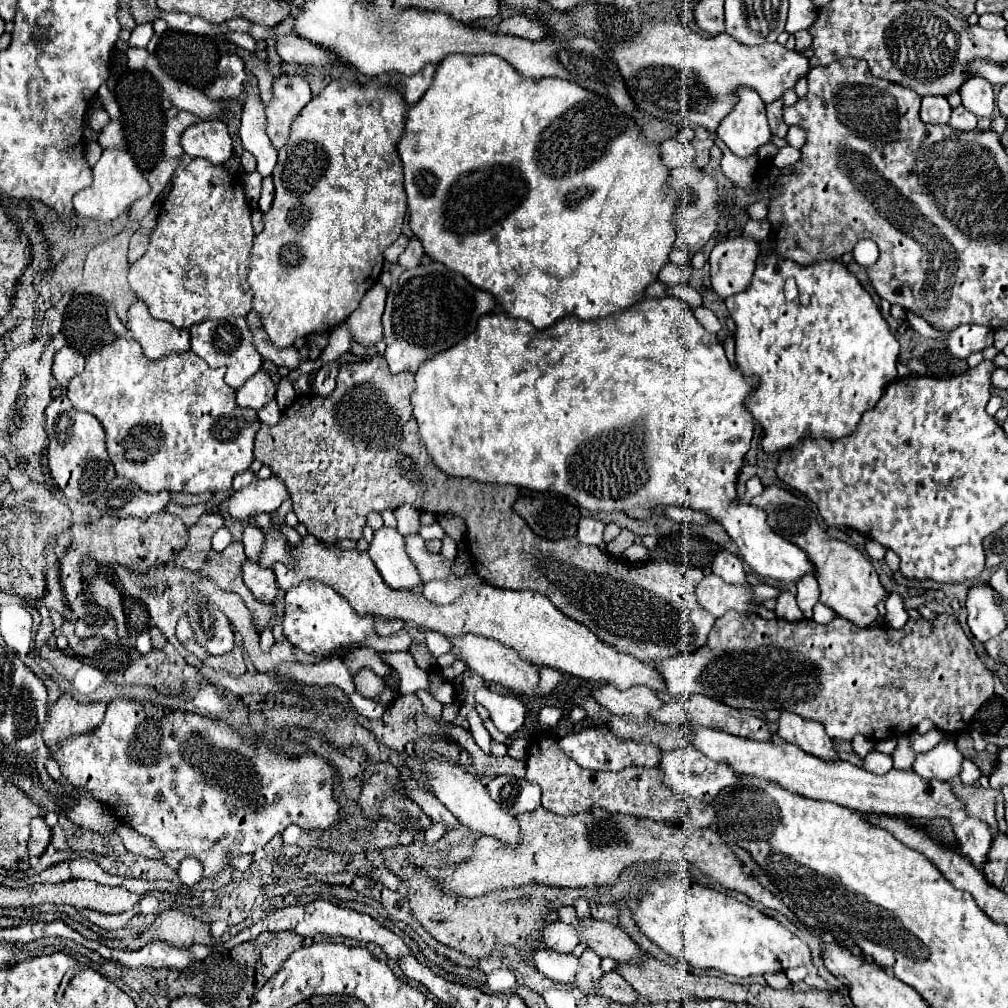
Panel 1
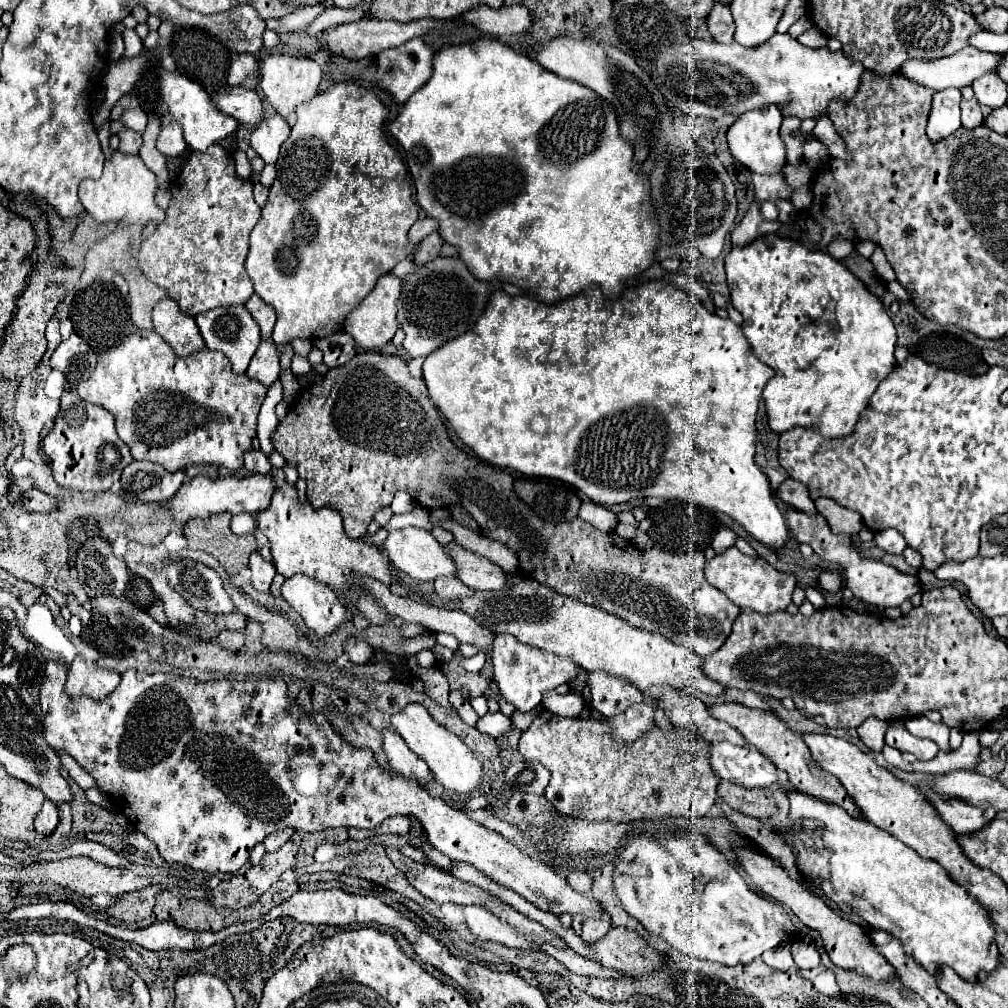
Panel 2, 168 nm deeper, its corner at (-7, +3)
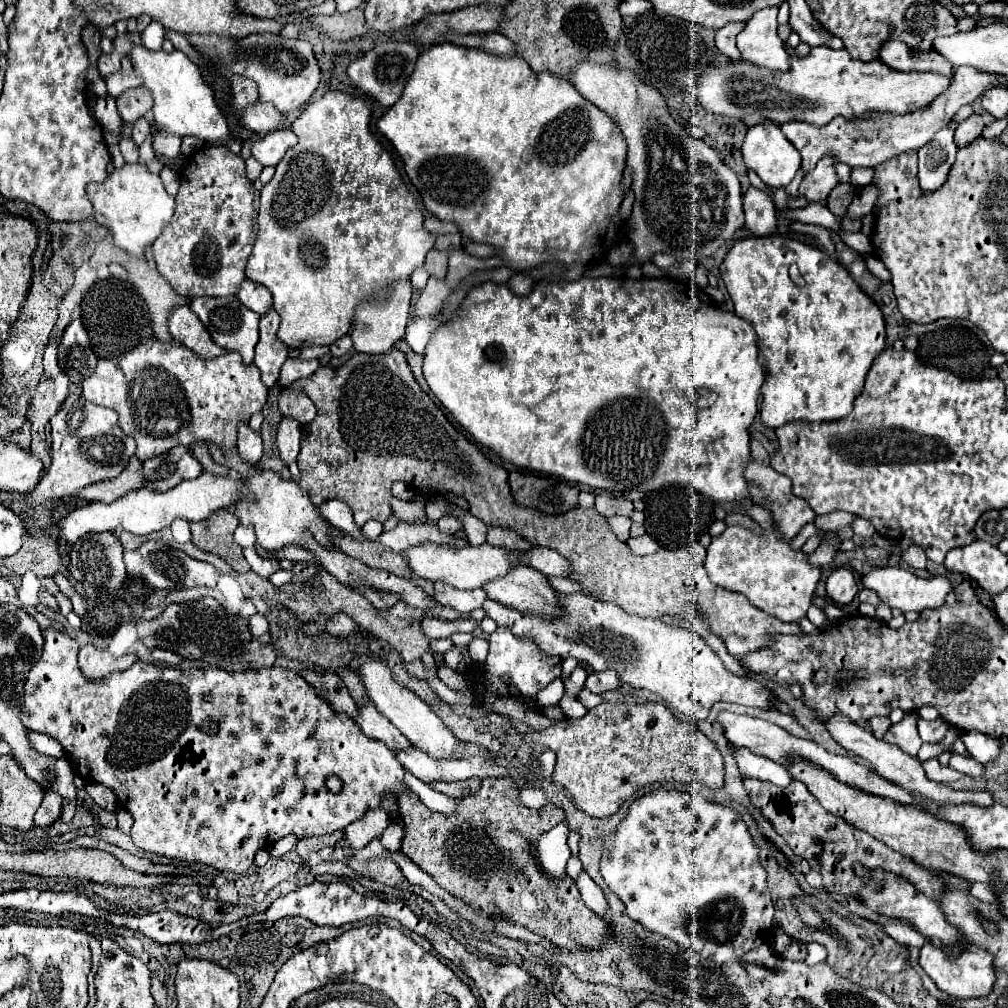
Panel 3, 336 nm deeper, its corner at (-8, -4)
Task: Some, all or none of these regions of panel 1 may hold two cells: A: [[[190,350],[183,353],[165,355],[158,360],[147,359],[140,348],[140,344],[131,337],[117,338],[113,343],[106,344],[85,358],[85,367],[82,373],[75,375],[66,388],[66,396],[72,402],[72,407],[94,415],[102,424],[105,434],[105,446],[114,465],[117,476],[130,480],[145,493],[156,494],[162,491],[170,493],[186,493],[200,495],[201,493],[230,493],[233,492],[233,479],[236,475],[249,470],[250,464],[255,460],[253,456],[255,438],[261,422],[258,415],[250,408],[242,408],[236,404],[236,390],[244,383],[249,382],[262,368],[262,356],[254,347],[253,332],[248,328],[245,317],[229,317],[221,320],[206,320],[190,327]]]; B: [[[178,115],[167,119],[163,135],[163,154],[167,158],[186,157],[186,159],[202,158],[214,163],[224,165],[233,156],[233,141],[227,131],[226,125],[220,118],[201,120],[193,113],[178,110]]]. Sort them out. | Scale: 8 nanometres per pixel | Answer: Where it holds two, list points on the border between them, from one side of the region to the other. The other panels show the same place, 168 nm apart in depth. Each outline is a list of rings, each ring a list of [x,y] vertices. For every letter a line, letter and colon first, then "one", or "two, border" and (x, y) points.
A: two, border (190, 350), (212, 367), (222, 365), (226, 369), (223, 376), (224, 381), (235, 390)
B: two, border (202, 121), (188, 126), (182, 132), (180, 145), (184, 156)

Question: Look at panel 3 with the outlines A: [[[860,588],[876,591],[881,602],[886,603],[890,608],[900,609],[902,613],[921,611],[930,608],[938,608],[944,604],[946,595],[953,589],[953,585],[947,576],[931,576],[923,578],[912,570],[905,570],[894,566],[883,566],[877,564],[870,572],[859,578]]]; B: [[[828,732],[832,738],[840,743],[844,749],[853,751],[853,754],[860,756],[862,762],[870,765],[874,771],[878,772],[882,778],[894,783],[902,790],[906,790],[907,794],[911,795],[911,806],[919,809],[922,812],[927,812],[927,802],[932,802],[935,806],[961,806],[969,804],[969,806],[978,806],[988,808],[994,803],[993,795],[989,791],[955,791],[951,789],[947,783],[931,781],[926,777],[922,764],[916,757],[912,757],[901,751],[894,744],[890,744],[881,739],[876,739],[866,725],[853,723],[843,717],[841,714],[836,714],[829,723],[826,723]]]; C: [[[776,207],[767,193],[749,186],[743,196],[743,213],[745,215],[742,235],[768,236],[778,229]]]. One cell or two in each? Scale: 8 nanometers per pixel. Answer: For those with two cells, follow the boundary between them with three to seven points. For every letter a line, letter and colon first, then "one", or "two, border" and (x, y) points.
A: one
B: one
C: one

